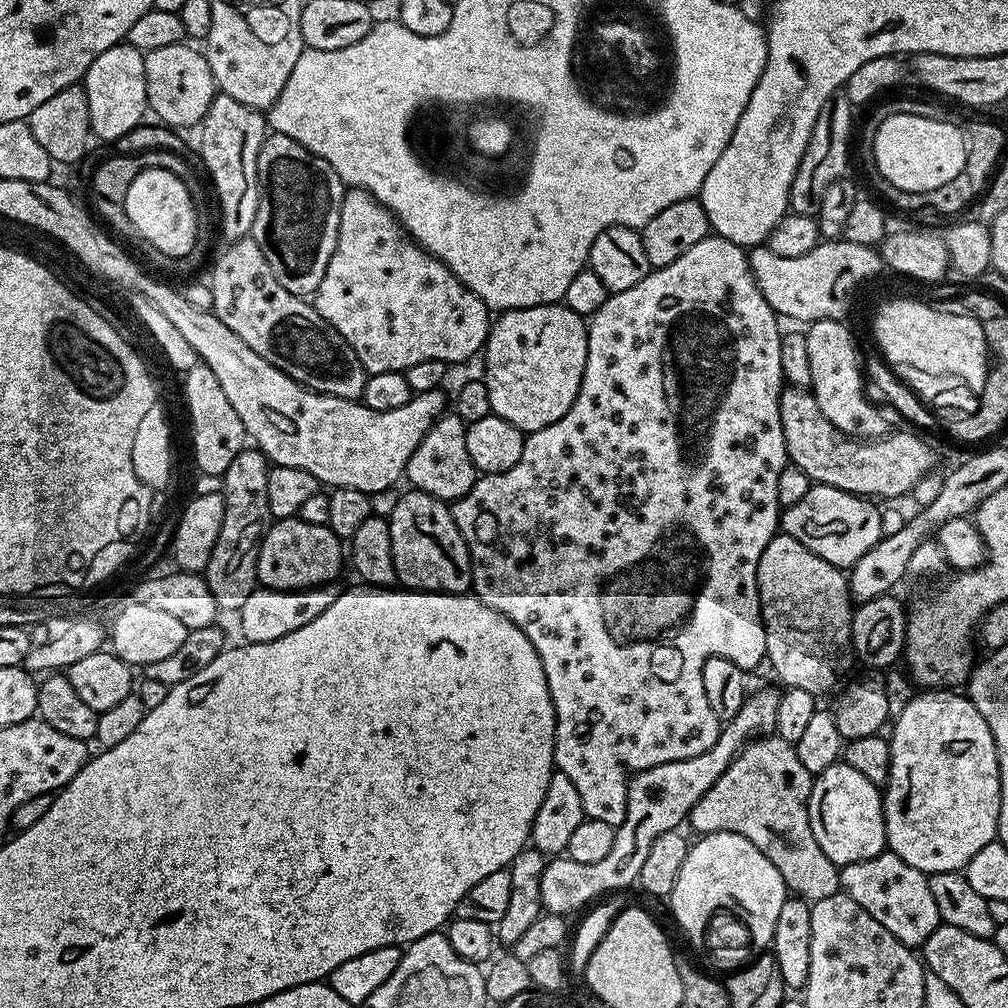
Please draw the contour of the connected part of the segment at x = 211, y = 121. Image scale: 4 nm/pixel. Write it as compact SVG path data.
M217 94L212 99L212 105L207 114L205 114L202 123L199 125L198 131L200 131L200 156L204 159L204 164L208 167L208 172L212 175L212 184L216 187L216 192L220 195L220 220L218 216L218 224L224 227L225 241L231 242L234 240L245 239L252 231L252 223L254 218L258 214L258 202L260 201L260 183L258 182L258 150L262 146L264 137L266 135L266 116L259 108L251 108L250 106L242 106L242 102L236 101L235 98L223 94Z

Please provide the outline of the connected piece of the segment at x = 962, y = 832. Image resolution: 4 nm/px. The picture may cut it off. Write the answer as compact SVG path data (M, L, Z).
M924 690L921 696L916 696L900 713L895 713L896 725L892 728L892 736L888 740L890 746L890 770L888 771L888 783L883 785L884 798L884 825L886 826L886 838L888 839L887 851L893 852L902 862L914 866L920 872L931 874L934 872L958 872L964 865L982 850L991 840L997 839L1000 831L1000 767L998 766L998 750L994 742L994 734L990 734L990 726L986 726L986 718L978 714L974 702L967 695L960 696L956 690Z

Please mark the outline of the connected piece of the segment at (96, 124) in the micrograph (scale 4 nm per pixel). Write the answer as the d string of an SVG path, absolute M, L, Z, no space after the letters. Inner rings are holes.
M127 42L115 44L88 66L82 87L86 102L90 106L91 135L100 140L115 142L130 130L134 130L145 119L149 111L146 94L145 53ZM145 112L145 116L144 116Z

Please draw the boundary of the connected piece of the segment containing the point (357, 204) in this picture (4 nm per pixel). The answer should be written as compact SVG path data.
M349 187L344 194L338 242L326 274L314 294L314 306L318 314L358 354L365 372L403 372L418 362L440 360L449 366L460 364L479 353L488 341L490 309L470 291L437 256L431 256L420 247L392 211L380 204L362 188Z

